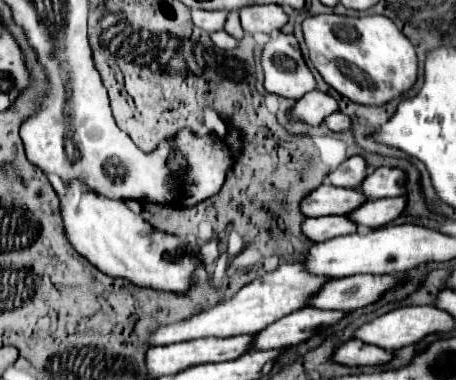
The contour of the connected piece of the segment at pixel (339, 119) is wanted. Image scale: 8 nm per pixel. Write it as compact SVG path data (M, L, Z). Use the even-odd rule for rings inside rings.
M336 112L334 116L328 116L324 124L326 124L332 132L344 132L344 130L350 130L350 128L352 128L350 116L346 116L346 114L342 114L342 112Z

